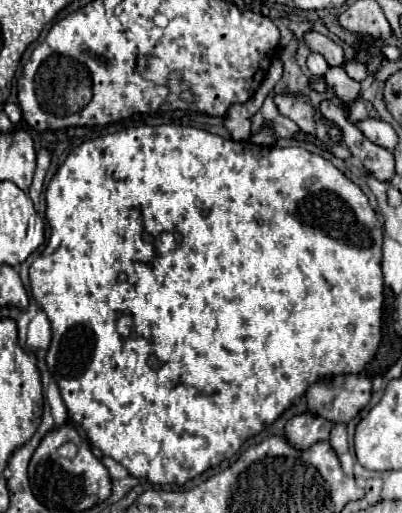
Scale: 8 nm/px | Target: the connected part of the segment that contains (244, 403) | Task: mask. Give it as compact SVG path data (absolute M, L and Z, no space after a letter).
M129 127L75 147L47 185L45 201L51 239L43 253L31 263L29 281L31 295L47 313L53 329L47 367L57 381L71 421L85 431L93 447L113 457L137 479L183 485L205 469L217 467L303 397L309 385L337 375L361 373L379 347L383 225L377 221L367 195L321 155L301 147L239 143L195 127Z

